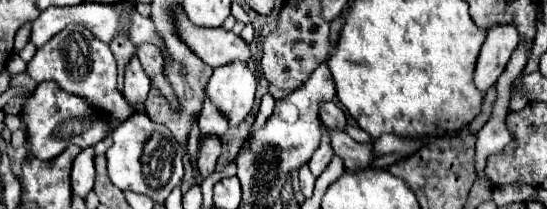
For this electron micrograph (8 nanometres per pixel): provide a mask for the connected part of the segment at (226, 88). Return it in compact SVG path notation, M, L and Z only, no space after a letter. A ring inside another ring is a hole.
M246 62L218 66L206 84L206 94L230 118L230 126L236 126L252 110L256 76Z

